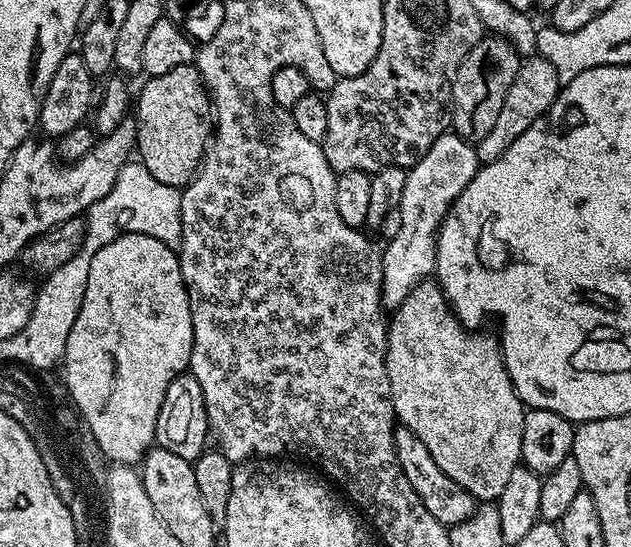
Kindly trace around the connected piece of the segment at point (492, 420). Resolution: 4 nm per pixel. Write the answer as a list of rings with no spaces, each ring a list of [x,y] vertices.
[[[433,280],[418,283],[407,300],[392,311],[387,325],[385,367],[387,380],[391,380],[396,421],[411,428],[411,432],[423,440],[435,464],[439,464],[459,488],[467,488],[474,500],[492,503],[503,492],[511,472],[522,465],[523,420],[527,409],[511,384],[500,341],[494,335],[492,338],[489,334],[477,334],[481,332],[462,326],[441,287]]]

